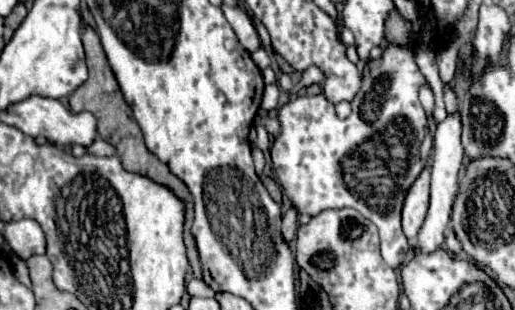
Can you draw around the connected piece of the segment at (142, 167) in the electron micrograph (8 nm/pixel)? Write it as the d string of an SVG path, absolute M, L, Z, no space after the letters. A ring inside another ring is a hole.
M85 27L83 33L81 33L81 39L83 39L85 55L87 55L89 79L87 79L81 87L77 87L77 89L73 91L73 95L69 97L69 105L71 105L71 109L73 109L75 113L79 113L79 111L91 111L91 113L97 117L97 127L99 127L101 139L109 141L109 143L117 149L117 153L119 153L119 157L121 157L121 163L123 163L123 167L125 167L127 171L145 175L145 177L149 177L149 179L153 179L153 181L157 181L157 183L161 183L161 185L167 185L177 197L181 197L181 199L185 201L185 246L187 257L189 263L191 263L191 269L193 269L195 277L201 279L199 253L191 234L191 227L194 220L193 197L191 197L187 185L185 185L179 177L175 177L175 175L169 171L169 167L167 167L165 163L161 163L161 161L147 149L147 145L145 145L145 141L143 141L143 135L141 135L141 129L139 129L139 125L137 125L137 121L135 121L135 117L133 117L133 111L131 111L131 107L125 103L123 93L121 93L121 89L119 89L117 81L115 81L115 75L113 75L113 71L111 71L111 67L109 67L109 63L107 63L105 51L103 51L103 47L101 47L101 41L99 41L95 29L93 29L93 27Z

